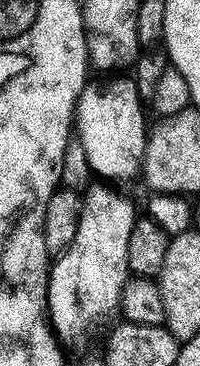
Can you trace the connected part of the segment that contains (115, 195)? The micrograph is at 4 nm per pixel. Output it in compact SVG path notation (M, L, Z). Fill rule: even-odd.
M93 182L84 189L79 230L75 230L75 238L71 246L67 246L67 250L52 261L49 269L47 315L58 341L61 341L64 336L79 336L79 332L85 330L89 320L93 320L93 324L89 326L90 330L87 330L87 334L83 334L84 340L88 341L98 328L106 323L103 319L103 312L112 317L120 309L121 292L125 288L126 280L131 276L128 266L128 243L131 239L132 228L139 219L139 212L133 209L132 202L123 193L116 192L113 188L116 187L105 182Z

